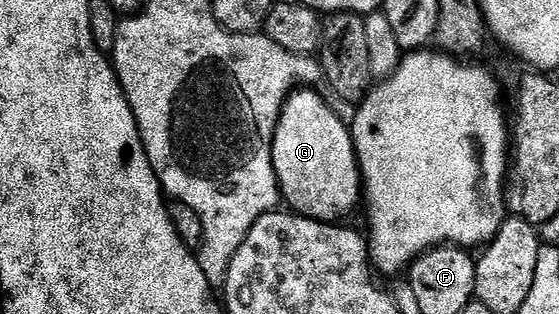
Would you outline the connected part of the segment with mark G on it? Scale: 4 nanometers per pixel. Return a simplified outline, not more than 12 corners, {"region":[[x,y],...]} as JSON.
{"region":[[312,87],[272,140],[283,204],[340,223],[362,201],[349,126]]}

